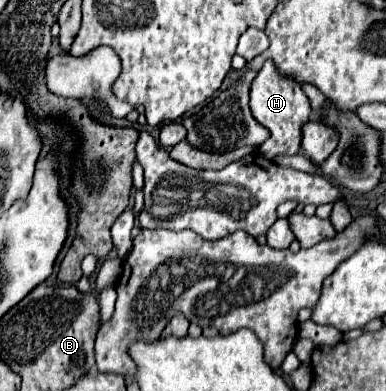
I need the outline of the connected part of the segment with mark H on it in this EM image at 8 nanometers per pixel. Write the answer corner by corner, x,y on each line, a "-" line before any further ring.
267,60
263,64
263,68
257,72
257,76
251,84
251,114
271,134
269,140
259,146
259,152
267,160
273,160
279,154
293,156
299,152
299,148
301,148
301,124
305,124
309,120
311,104
309,104
309,98
303,94
303,90
295,82
287,80
285,76
279,76
279,72
271,60

